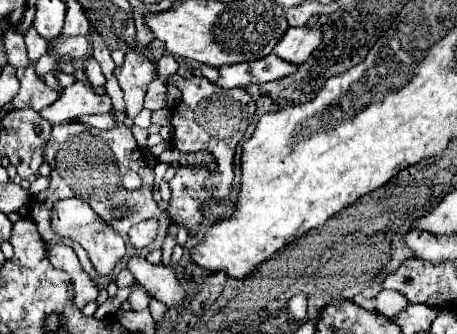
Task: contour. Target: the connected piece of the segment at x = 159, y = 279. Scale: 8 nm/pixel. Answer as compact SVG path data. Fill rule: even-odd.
M130 257L126 269L130 269L130 273L134 275L134 279L158 301L162 301L164 305L172 307L172 305L182 305L184 301L184 289L178 283L174 271L170 267L164 265L152 265L148 263L144 257Z

